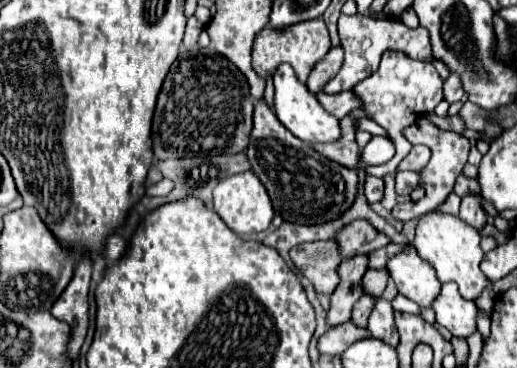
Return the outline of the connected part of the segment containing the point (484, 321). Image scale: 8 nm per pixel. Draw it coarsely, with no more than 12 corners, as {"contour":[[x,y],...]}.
{"contour":[[477,309],[477,329],[483,343],[490,335],[491,317]]}

